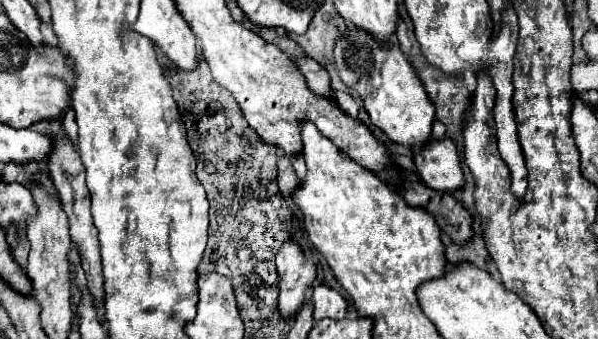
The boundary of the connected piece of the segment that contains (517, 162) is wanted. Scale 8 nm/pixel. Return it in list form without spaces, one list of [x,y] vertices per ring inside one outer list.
[[[497,116],[499,124],[507,124],[505,128],[501,128],[497,132],[497,140],[499,140],[499,152],[503,156],[503,160],[507,162],[511,174],[513,174],[513,192],[517,198],[521,198],[527,190],[527,182],[525,182],[525,160],[523,160],[523,152],[519,148],[519,140],[517,140],[517,132],[515,132],[515,120],[507,118],[507,116]]]

